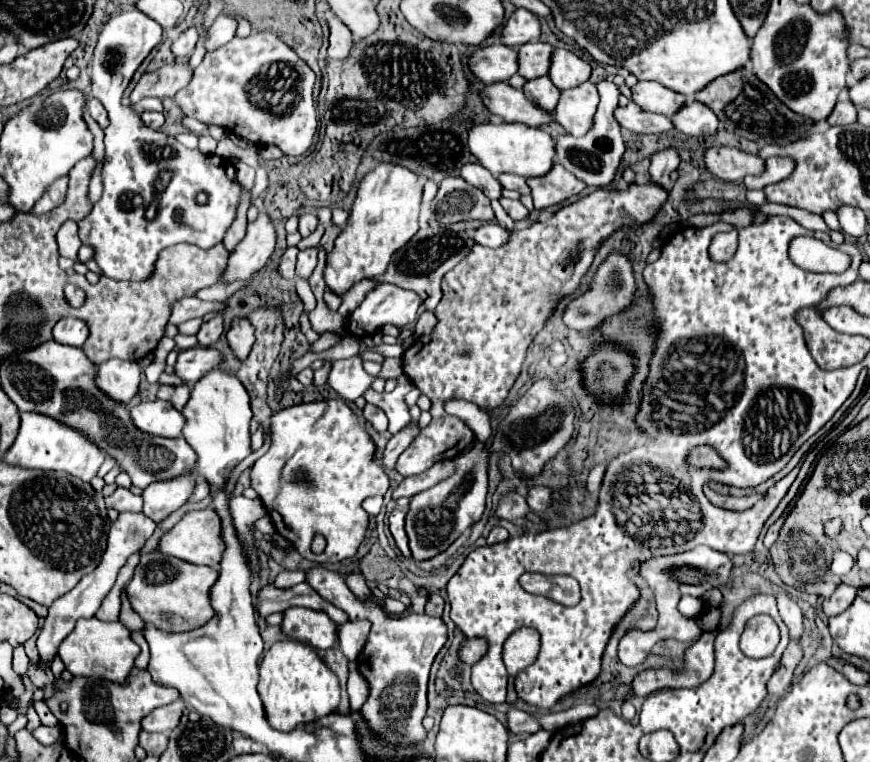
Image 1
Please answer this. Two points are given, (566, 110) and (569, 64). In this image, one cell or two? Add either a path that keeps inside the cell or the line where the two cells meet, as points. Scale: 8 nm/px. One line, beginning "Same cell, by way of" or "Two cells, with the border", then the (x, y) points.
Two cells, with the border (561, 91), (570, 88), (575, 88), (576, 86), (583, 84), (584, 82), (592, 80)

